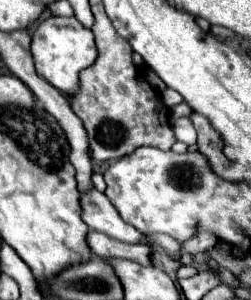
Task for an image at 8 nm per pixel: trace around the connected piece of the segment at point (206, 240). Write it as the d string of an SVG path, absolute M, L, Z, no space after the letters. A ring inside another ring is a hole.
M205 230L198 231L190 240L184 242L181 250L181 254L196 254L201 251L205 251L216 245L218 239L211 233Z

